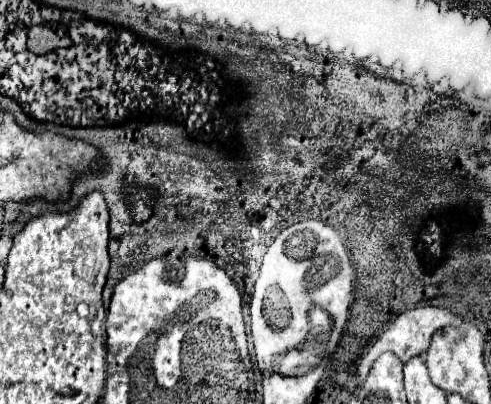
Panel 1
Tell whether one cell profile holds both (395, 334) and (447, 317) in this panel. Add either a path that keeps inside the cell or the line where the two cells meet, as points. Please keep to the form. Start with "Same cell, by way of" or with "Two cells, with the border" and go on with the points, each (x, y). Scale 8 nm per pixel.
Same cell, by way of (410, 318)

